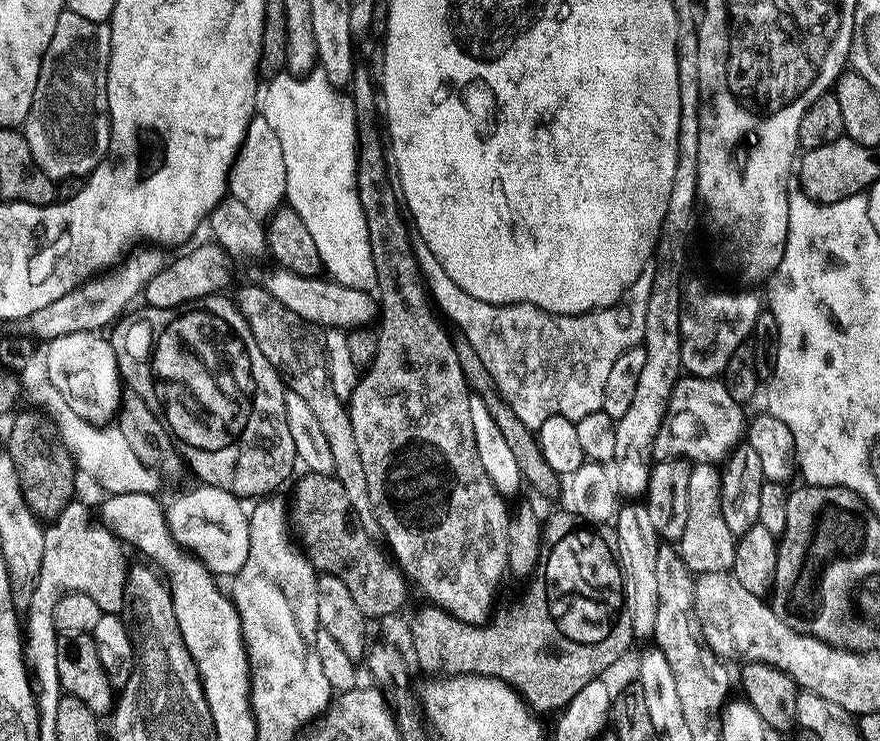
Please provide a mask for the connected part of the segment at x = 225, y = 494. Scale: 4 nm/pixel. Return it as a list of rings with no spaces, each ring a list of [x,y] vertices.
[[[196,486],[192,492],[178,497],[165,509],[165,521],[173,543],[192,553],[213,577],[231,578],[240,571],[248,557],[248,518],[241,497],[228,492],[227,487]]]

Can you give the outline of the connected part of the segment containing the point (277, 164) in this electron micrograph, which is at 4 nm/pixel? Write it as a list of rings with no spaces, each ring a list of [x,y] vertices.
[[[262,114],[255,115],[248,124],[243,146],[232,165],[229,176],[229,195],[236,199],[252,214],[261,218],[271,217],[285,201],[286,162],[278,134],[271,129]]]

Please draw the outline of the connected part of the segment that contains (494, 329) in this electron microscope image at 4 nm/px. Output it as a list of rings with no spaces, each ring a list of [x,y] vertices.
[[[437,263],[431,265],[436,281],[430,284],[430,296],[435,307],[445,312],[464,331],[468,344],[473,348],[475,359],[481,360],[490,370],[496,388],[514,414],[530,429],[538,430],[542,422],[551,416],[561,416],[573,422],[586,418],[586,414],[601,411],[603,390],[614,362],[626,350],[637,347],[644,340],[649,289],[636,286],[629,291],[620,303],[612,308],[601,308],[595,312],[584,312],[580,316],[561,316],[548,312],[536,304],[491,304],[482,302],[446,274]]]

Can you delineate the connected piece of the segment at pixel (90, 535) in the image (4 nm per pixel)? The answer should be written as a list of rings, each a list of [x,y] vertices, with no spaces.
[[[73,502],[66,505],[62,514],[58,514],[58,518],[43,529],[42,566],[30,606],[26,610],[26,620],[34,620],[34,610],[36,614],[44,612],[46,616],[52,616],[54,606],[68,592],[81,592],[86,594],[86,598],[94,598],[101,613],[120,614],[125,611],[125,588],[128,582],[128,568],[124,564],[125,549],[111,532],[91,532],[87,524],[87,506]]]

